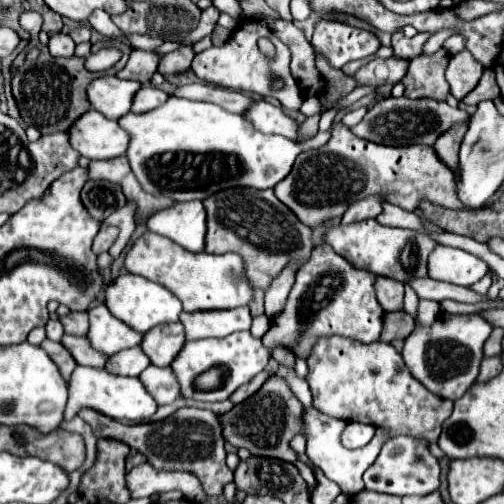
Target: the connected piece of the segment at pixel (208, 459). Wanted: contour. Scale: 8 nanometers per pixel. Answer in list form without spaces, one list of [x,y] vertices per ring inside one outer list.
[[[82,408],[78,416],[88,422],[98,438],[116,438],[126,442],[128,446],[136,448],[138,452],[146,454],[148,462],[162,470],[188,470],[194,472],[208,496],[220,496],[224,494],[224,486],[234,480],[232,470],[226,466],[226,448],[222,438],[222,426],[218,420],[218,414],[202,408],[180,408],[172,416],[168,416],[162,422],[150,422],[150,424],[120,424],[92,408]]]

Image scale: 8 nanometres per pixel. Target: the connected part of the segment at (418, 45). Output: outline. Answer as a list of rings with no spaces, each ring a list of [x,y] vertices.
[[[396,32],[392,36],[392,50],[394,50],[394,56],[396,58],[402,58],[402,60],[412,60],[416,56],[422,54],[422,46],[424,42],[430,38],[432,34],[430,32],[420,32],[416,34],[414,38],[406,38],[402,32]]]

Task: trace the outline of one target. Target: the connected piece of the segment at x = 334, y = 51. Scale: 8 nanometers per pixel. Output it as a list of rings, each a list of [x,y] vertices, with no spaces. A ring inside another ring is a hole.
[[[320,20],[312,36],[312,46],[332,68],[342,68],[350,60],[372,56],[380,48],[380,42],[366,30],[350,28],[334,20]]]

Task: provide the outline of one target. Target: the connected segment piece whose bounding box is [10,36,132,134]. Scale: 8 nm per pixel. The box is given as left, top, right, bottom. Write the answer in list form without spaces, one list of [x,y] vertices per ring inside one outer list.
[[[36,36],[32,38],[28,48],[38,48],[40,56],[36,60],[28,60],[26,52],[18,54],[18,58],[14,60],[10,72],[12,72],[12,94],[18,102],[22,120],[26,122],[26,126],[34,126],[40,130],[40,134],[54,134],[54,132],[68,132],[74,122],[86,114],[90,110],[90,100],[86,96],[86,88],[92,80],[104,76],[104,74],[116,74],[118,70],[124,68],[132,48],[126,42],[120,40],[106,40],[106,42],[98,42],[92,46],[92,52],[98,52],[102,48],[118,48],[122,52],[122,58],[108,70],[104,72],[90,72],[84,66],[84,58],[78,56],[70,56],[70,58],[54,58],[50,56],[48,48],[44,44],[40,44],[36,40]]]

